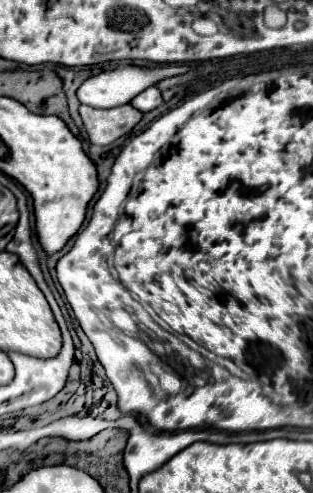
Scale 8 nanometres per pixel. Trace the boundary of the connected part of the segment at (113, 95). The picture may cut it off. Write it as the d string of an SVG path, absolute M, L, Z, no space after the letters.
M125 64L125 66L117 66L109 72L101 72L97 76L91 76L87 78L81 88L77 90L77 96L81 100L81 104L87 104L87 106L93 106L93 108L115 108L115 106L123 106L127 102L131 102L139 92L143 92L145 88L151 88L155 86L159 80L165 80L165 78L171 78L171 76L179 76L179 74L185 74L191 67L182 65L168 64L163 68L141 67L133 66L133 64Z

